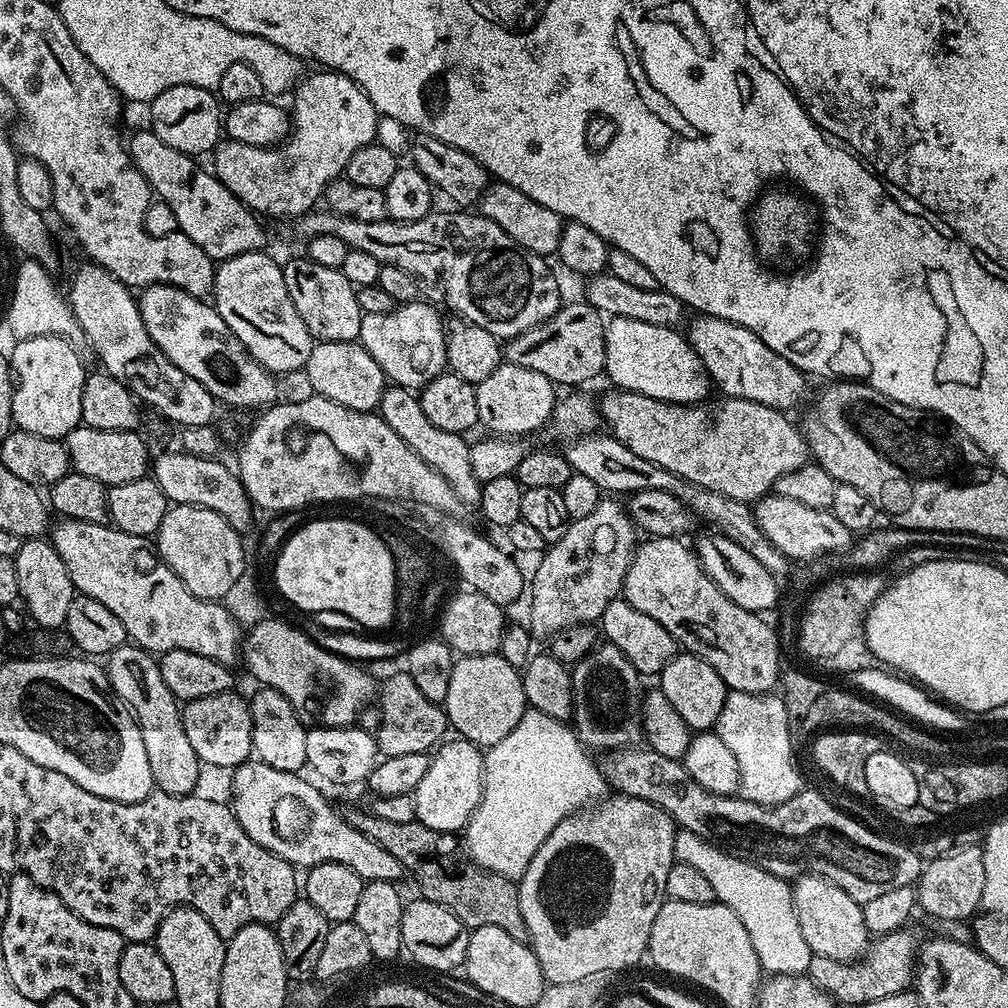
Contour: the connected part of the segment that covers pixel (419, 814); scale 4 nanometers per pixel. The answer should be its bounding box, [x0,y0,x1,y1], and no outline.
[411,740,484,834]

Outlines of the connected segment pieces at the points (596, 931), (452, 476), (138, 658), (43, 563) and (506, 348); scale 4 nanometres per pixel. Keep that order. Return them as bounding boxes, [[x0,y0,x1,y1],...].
[[518,794,677,984],[378,387,482,505],[106,646,202,796],[14,539,78,629],[502,303,606,386]]

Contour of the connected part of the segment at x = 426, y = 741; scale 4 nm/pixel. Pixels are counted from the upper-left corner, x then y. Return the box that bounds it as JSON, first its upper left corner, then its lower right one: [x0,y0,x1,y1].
[374,670,450,756]

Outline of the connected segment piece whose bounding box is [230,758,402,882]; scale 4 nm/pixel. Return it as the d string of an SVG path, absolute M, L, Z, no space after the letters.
M249 758L243 764L238 765L231 776L231 810L238 818L242 830L246 830L246 834L250 834L250 838L254 838L258 846L278 854L278 858L290 862L300 870L310 869L316 864L338 862L342 866L350 866L350 870L354 870L354 874L358 874L366 882L369 880L374 882L399 881L402 869L398 858L394 858L394 854L389 854L387 850L382 850L378 842L366 838L366 834L354 830L354 826L350 826L350 822L346 822L339 811L336 813L332 809L331 802L310 781L303 780L303 775L274 770L258 759Z

